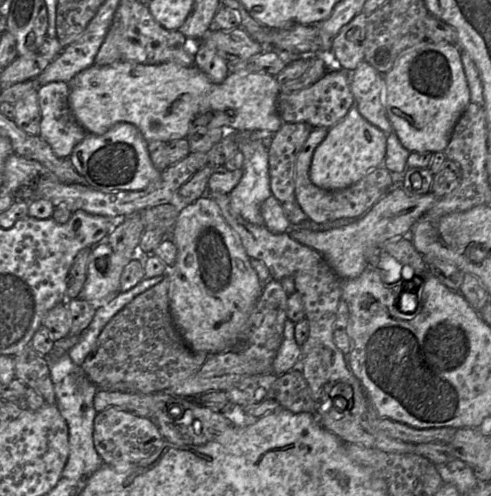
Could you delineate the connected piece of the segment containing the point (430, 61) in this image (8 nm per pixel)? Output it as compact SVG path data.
M425 40L406 49L393 67L383 75L384 107L393 133L409 152L443 152L453 128L468 106L470 91L461 61L461 50L456 44L433 43Z

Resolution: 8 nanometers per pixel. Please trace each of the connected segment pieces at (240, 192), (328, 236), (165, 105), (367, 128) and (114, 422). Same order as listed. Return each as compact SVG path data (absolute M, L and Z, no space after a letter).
M267 142L256 143L253 154L245 159L243 175L228 194L232 209L249 223L263 226L262 203L272 196L268 169Z
M394 185L365 214L344 226L322 231L290 228L288 233L293 240L318 251L340 280L354 279L368 266L367 250L370 247L399 237L407 237L415 222L437 200L431 192L412 195L399 185Z
M121 60L107 66L92 65L79 72L69 82L68 102L76 120L91 134L102 135L120 122L133 124L147 143L187 138L193 121L202 114L211 113L208 127L223 127L245 134L274 134L282 125L277 100L280 88L276 76L266 73L230 72L220 84L213 83L196 65L182 66L174 62L147 65Z
M353 105L315 149L309 171L311 182L328 191L342 190L357 183L375 168L383 166L386 141L387 135L369 123Z
M110 407L95 416L93 442L104 464L114 467L146 460L163 447L166 441L150 418L137 416L118 407Z

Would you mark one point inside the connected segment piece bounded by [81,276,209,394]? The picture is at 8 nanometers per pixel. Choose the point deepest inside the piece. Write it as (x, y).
(140, 350)

